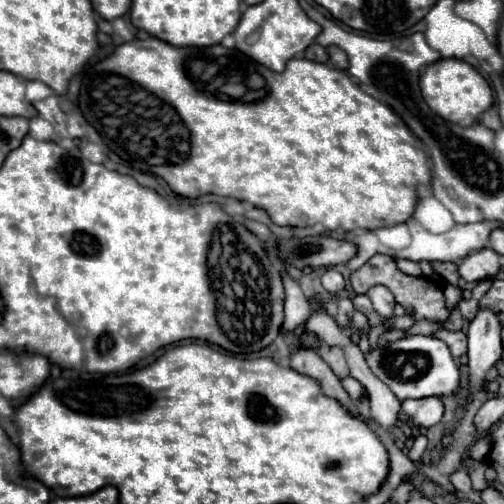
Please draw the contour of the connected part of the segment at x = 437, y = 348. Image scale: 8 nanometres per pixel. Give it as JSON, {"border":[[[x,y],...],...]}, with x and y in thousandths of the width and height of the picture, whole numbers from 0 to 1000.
{"border":[[[817,665],[802,669],[778,681],[766,681],[766,688],[742,688],[722,700],[734,736],[762,756],[778,780],[802,796],[802,792],[837,792],[857,784],[897,784],[909,772],[913,736],[901,720],[889,688],[881,677],[865,669],[841,669],[841,665]]]}

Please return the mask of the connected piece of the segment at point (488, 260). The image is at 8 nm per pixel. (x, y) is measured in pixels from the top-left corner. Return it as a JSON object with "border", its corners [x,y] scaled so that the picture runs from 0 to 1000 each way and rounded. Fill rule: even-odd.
{"border":[[[964,490],[964,494],[952,494],[952,498],[940,498],[933,502],[929,510],[921,510],[913,522],[909,522],[909,542],[913,550],[921,550],[925,558],[940,558],[940,562],[952,562],[960,554],[980,554],[992,538],[996,522],[992,522],[992,506]]]}

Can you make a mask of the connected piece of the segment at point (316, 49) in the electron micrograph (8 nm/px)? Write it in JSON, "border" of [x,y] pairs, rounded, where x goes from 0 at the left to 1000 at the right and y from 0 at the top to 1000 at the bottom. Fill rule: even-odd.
{"border":[[[619,85],[619,89],[607,97],[603,113],[607,113],[607,117],[615,117],[615,121],[651,125],[651,105],[647,105],[647,97],[643,97],[639,89],[631,89],[631,85]]]}

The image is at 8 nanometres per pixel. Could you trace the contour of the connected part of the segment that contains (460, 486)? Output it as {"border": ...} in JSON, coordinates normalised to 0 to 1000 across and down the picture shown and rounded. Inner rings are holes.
{"border":[[[905,935],[905,938],[897,938],[893,954],[897,954],[897,958],[901,958],[901,966],[905,966],[909,974],[917,974],[917,978],[933,978],[933,974],[937,974],[933,946],[929,946],[921,935]]]}

